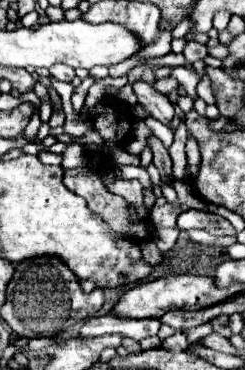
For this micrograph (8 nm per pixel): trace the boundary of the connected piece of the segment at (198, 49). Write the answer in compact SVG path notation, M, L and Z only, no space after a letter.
M192 40L186 44L183 54L187 62L193 64L198 60L203 60L208 55L208 50L206 45Z

